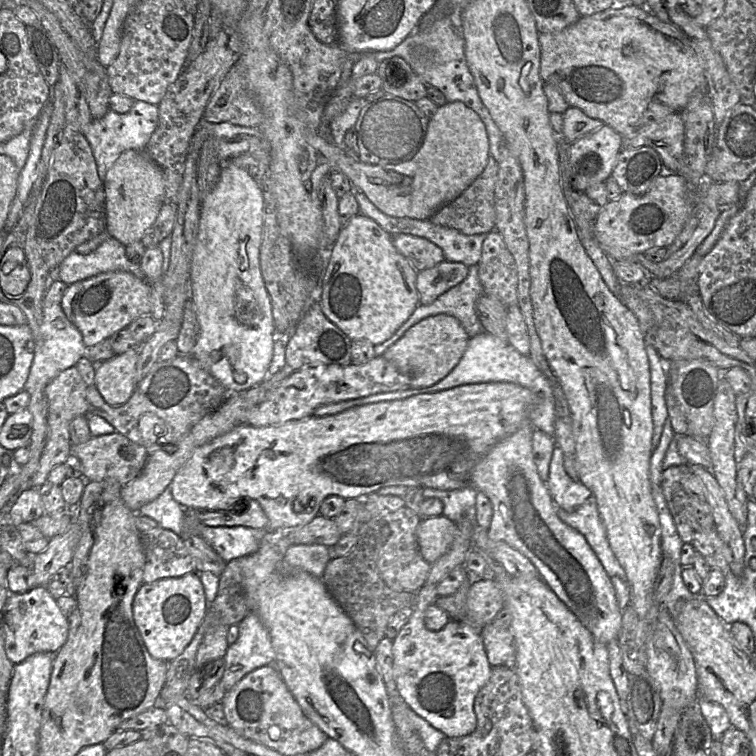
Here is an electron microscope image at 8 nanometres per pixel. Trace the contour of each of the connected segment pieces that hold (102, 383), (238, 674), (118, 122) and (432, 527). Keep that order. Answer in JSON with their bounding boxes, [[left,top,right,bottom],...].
[[95,350,138,406],[220,612,274,691],[82,100,158,181],[416,514,457,565]]

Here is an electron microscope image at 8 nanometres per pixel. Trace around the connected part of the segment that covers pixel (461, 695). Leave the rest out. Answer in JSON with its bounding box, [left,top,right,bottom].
[392,584,492,737]

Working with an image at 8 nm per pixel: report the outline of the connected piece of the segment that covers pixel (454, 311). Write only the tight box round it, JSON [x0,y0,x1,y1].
[374,264,484,356]

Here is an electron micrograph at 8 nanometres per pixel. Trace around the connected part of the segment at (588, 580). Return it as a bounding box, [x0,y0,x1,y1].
[471,423,623,645]

